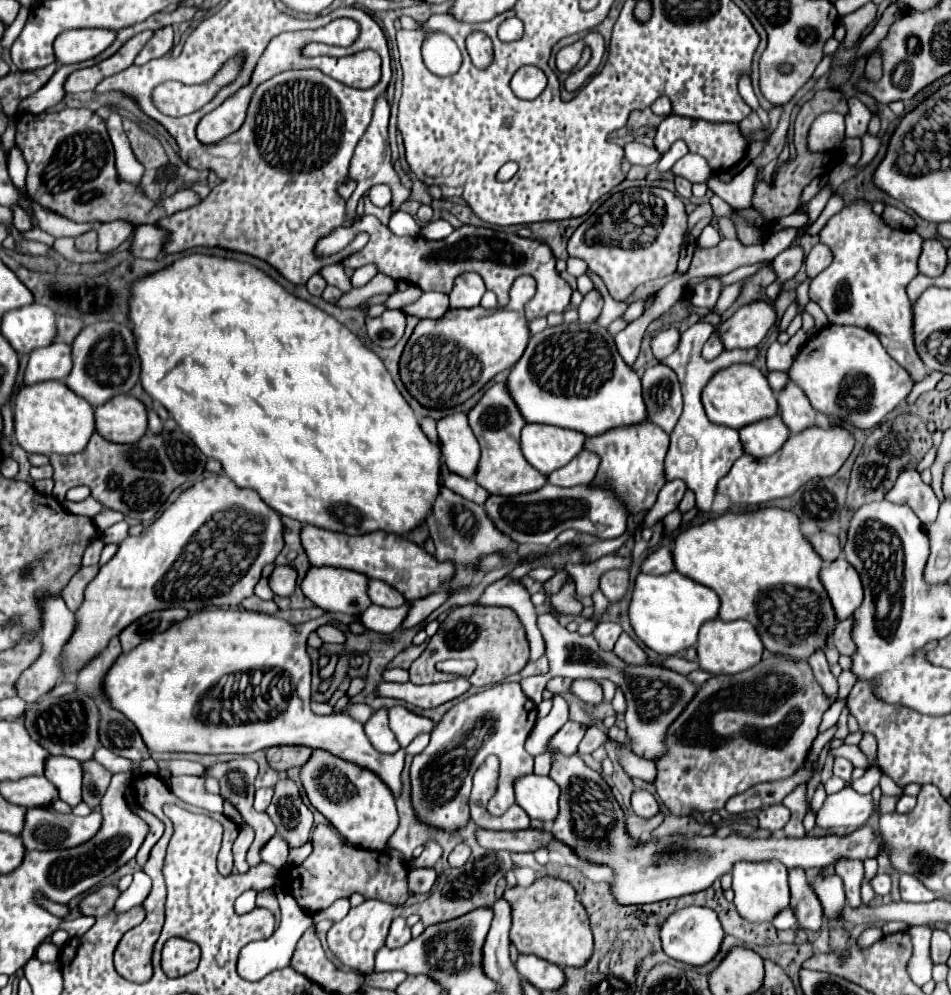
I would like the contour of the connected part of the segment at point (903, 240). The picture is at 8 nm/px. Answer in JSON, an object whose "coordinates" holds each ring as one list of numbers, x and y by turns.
{"coordinates":[[854,203,840,213,832,215,828,223,822,227,820,243,828,245,834,259,828,269,824,269,818,277,810,281,810,299,822,307,828,321,834,325,854,325,868,329,878,335,884,349,892,359,896,359,914,381,920,381,926,377,926,367,920,361,914,343,912,343,912,305,906,295,906,285,918,275,918,257,922,251,922,237,914,231,900,231,888,227,882,217,872,213,872,207,868,203]]}

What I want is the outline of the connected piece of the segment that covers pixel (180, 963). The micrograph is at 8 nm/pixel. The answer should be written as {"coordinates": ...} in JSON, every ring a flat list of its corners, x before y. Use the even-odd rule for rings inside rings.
{"coordinates":[[170,939,162,949,162,969,168,977,180,977,198,967,200,947,192,941]]}

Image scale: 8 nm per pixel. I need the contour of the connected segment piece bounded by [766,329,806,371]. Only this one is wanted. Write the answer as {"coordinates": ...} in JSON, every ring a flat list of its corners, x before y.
{"coordinates":[[800,329,786,345,780,345,778,341,770,343,768,353,766,353,768,371,788,371,790,365,792,365,792,361,794,361,794,357,802,349,804,341,806,341,806,333]]}

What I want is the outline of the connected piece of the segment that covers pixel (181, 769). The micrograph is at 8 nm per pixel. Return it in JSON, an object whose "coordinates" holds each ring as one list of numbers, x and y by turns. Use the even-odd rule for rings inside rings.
{"coordinates":[[158,761,160,769,170,769,172,775,204,775,204,767,192,761]]}

